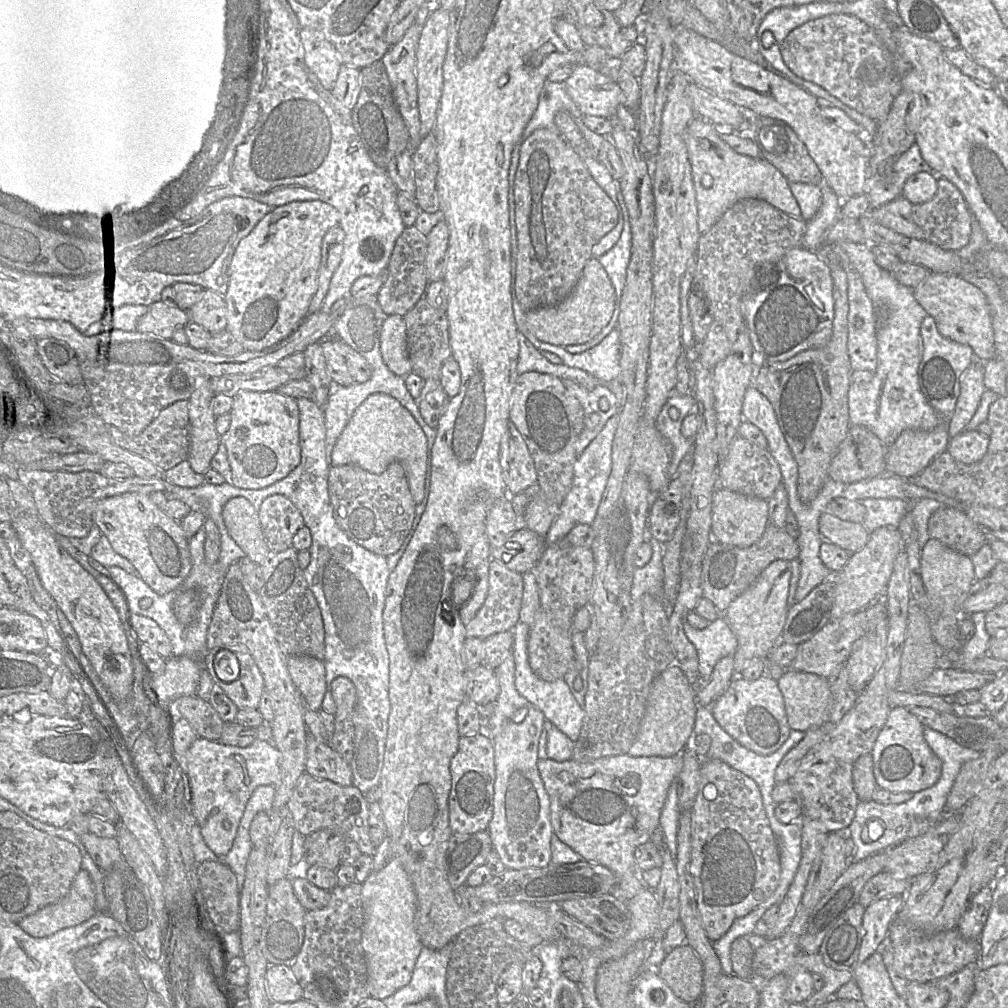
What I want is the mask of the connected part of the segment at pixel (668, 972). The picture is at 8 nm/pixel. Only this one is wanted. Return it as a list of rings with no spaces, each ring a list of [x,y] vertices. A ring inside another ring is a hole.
[[[684,943],[666,953],[657,973],[681,1000],[693,1004],[702,991],[703,966],[695,951]]]

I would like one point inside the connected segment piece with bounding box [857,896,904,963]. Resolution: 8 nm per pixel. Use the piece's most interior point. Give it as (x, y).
(877, 918)

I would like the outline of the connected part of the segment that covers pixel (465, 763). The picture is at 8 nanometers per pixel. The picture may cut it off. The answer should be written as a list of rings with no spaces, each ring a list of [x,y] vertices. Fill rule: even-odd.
[[[476,733],[461,736],[458,751],[450,762],[451,790],[449,793],[449,822],[453,835],[473,834],[487,830],[493,816],[495,783],[495,751],[489,735]]]

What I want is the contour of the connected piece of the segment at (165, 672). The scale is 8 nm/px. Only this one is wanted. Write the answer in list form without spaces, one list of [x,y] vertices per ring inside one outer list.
[[[171,656],[166,659],[162,672],[152,673],[152,690],[158,700],[170,705],[181,696],[196,693],[201,663],[189,656]]]

